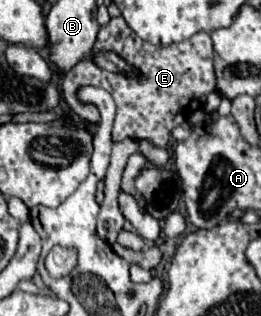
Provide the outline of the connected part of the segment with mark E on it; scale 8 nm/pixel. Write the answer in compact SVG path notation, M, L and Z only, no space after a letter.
M122 16L112 18L108 26L102 26L96 38L96 44L92 48L92 54L104 52L104 50L114 50L120 54L126 62L136 66L142 72L142 78L126 78L120 74L106 72L98 68L92 58L80 60L64 78L62 84L62 94L68 106L80 116L82 120L91 124L96 124L99 119L99 111L93 104L83 104L78 98L78 90L82 84L98 86L104 88L106 92L112 94L118 112L114 120L114 130L112 130L112 140L124 140L124 138L134 138L134 140L150 140L152 144L164 148L168 144L170 132L174 126L182 124L186 120L184 112L190 110L190 102L194 98L194 108L202 108L206 102L206 96L214 92L216 88L216 76L214 76L214 52L212 52L212 40L208 32L198 32L192 38L180 42L180 44L170 44L170 46L154 46L148 44L146 40L140 40L132 28L124 22Z

